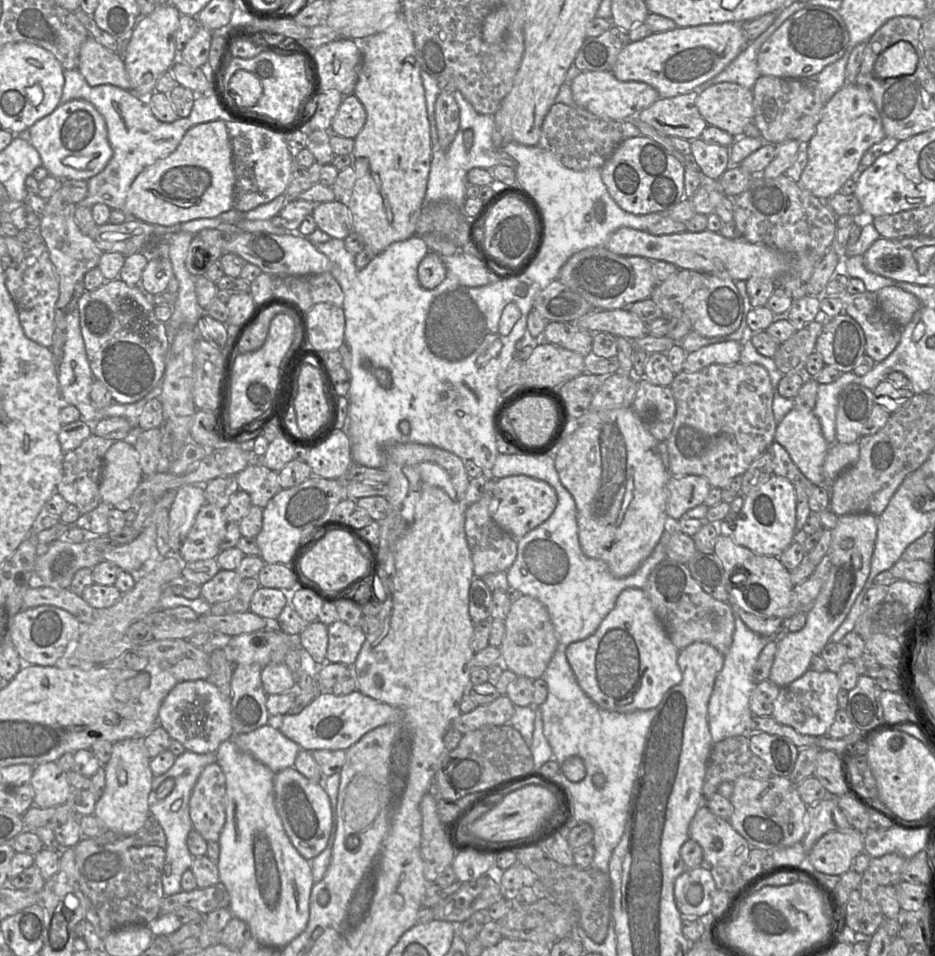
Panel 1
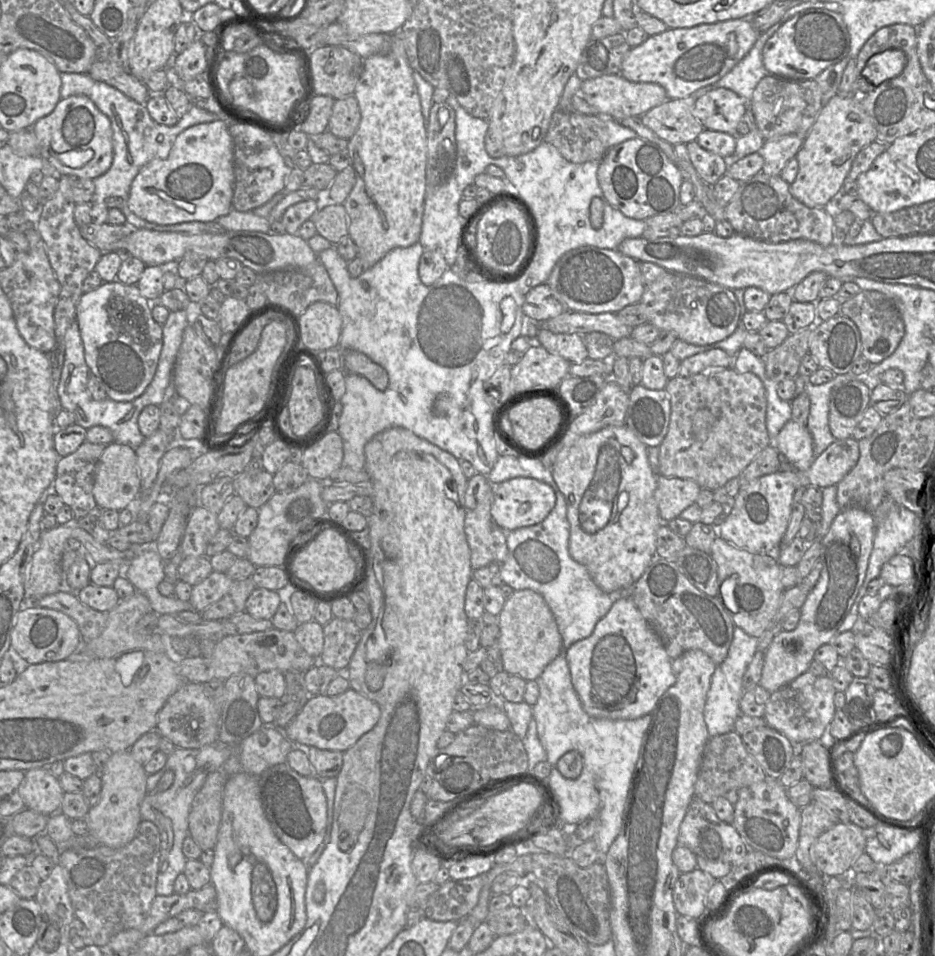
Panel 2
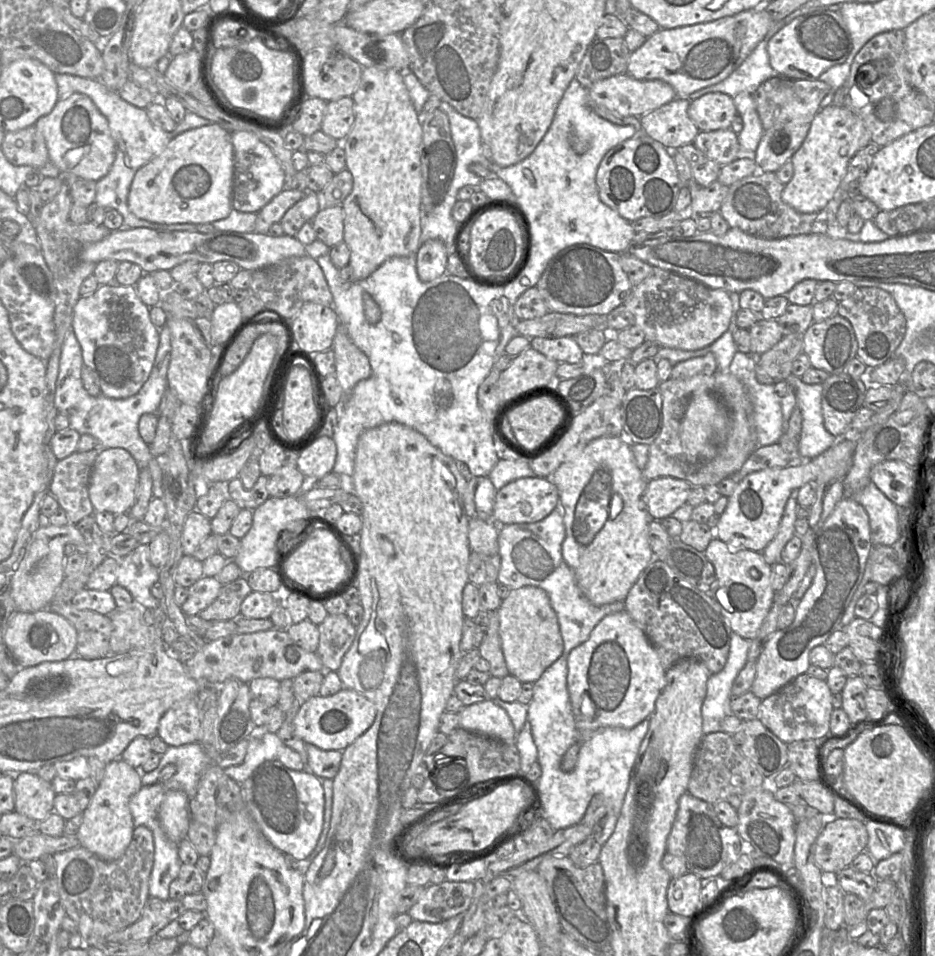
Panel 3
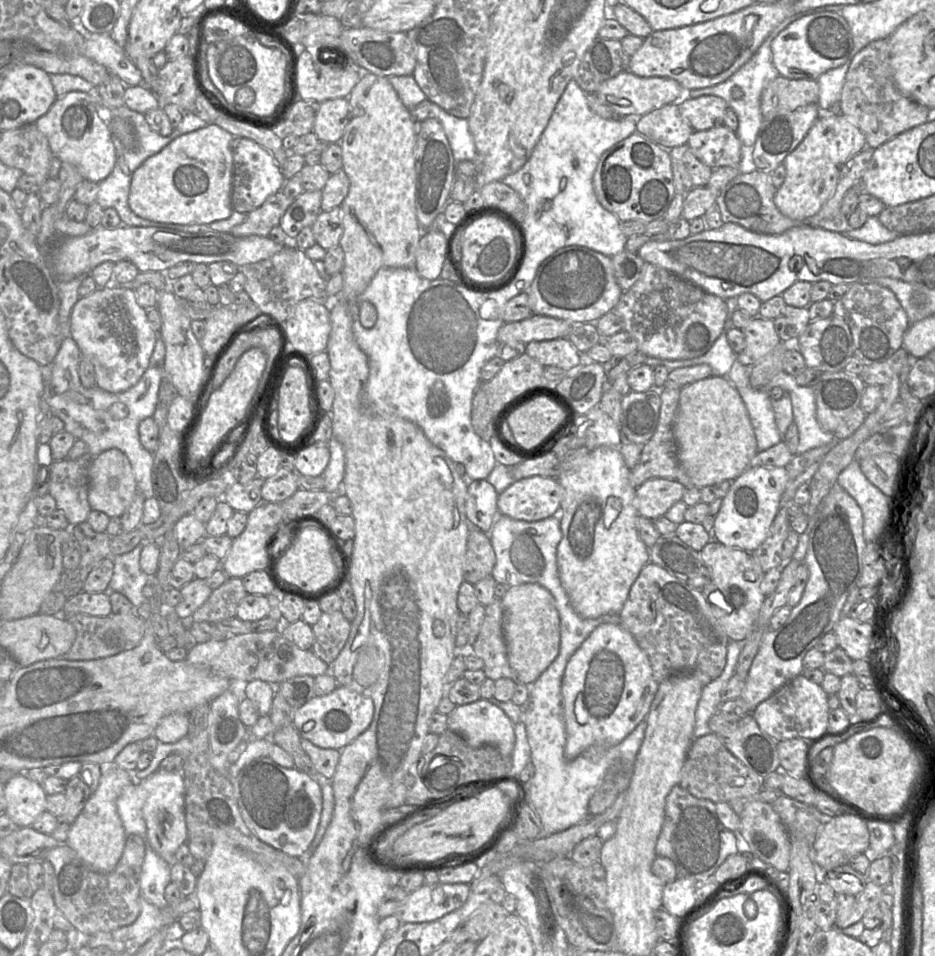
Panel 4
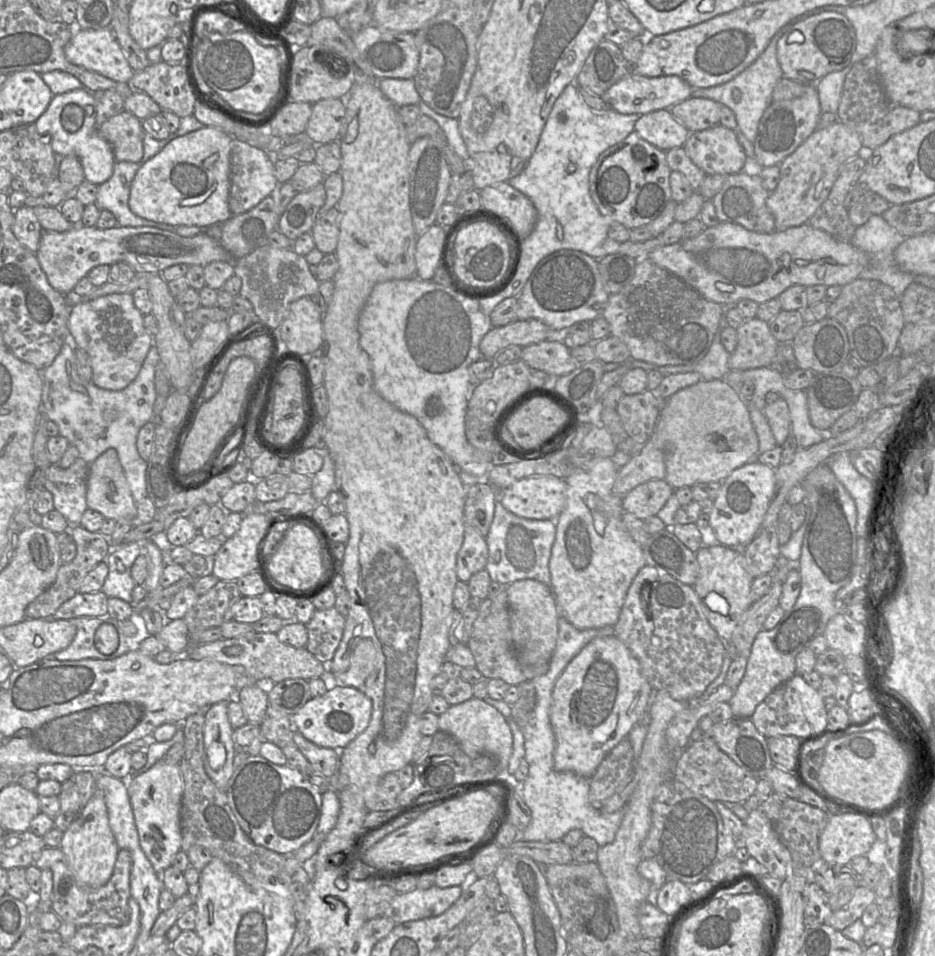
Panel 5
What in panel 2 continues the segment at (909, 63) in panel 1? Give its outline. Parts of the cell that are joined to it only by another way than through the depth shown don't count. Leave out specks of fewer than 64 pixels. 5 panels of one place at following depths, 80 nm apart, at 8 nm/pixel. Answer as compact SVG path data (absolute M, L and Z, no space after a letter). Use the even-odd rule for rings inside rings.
M889 49L872 56L863 69L863 76L874 86L899 76L907 64L900 49Z

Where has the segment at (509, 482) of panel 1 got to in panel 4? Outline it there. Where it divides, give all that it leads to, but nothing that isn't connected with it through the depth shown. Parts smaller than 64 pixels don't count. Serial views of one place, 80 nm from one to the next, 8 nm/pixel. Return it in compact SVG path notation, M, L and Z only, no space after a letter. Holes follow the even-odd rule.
M531 476L514 481L498 496L500 514L534 522L556 514L561 507L563 488L556 478Z

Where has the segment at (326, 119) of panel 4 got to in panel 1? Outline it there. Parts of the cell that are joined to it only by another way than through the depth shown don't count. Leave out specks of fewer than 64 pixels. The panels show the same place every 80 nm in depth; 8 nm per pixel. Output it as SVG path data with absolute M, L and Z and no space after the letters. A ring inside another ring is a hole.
M354 94L345 95L330 130L341 137L354 139L364 127L366 119L366 110L360 100Z

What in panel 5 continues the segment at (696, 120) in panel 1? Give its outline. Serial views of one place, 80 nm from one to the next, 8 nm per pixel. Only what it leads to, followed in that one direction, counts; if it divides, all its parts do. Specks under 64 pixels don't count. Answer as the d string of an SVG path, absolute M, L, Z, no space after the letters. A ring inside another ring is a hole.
M659 109L640 115L635 131L655 147L668 151L683 147L690 131L678 121L670 109Z

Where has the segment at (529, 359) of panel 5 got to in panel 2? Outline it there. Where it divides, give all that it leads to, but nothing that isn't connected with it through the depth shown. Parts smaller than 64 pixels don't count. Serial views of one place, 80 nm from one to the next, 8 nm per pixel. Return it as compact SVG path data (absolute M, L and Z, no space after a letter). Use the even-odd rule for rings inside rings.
M540 328L537 340L548 352L559 355L571 363L581 363L588 358L582 335L553 333Z

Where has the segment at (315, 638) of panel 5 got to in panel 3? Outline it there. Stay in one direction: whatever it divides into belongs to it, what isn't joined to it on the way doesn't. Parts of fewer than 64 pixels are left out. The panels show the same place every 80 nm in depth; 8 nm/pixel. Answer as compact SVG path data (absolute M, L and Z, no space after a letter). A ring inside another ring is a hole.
M328 614L318 625L318 629L320 637L316 653L327 670L337 672L344 655L354 641L356 626L346 614Z

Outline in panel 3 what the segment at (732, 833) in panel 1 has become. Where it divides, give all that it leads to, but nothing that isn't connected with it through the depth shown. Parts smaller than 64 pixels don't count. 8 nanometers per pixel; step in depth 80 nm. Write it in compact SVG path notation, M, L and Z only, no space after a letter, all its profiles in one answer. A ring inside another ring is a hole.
M686 792L679 799L678 811L666 843L667 853L683 859L687 873L701 880L718 877L741 853L741 838L735 828L725 826L717 817L714 807Z

